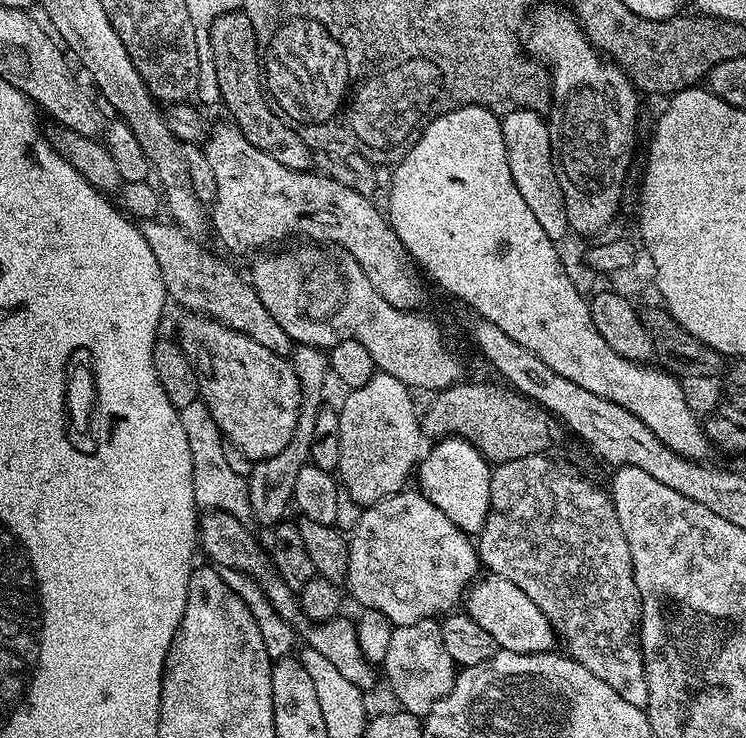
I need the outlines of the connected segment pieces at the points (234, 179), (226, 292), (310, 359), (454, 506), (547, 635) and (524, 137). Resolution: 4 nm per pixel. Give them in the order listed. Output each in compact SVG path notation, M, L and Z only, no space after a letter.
M232 122L218 125L213 132L211 129L203 149L214 169L214 182L218 182L216 199L210 205L210 228L230 251L255 253L271 249L271 244L287 236L309 236L312 242L327 242L351 254L366 270L370 286L390 306L405 310L421 307L421 273L406 255L387 215L376 209L375 199L342 186L330 175L319 176L316 170L287 169L270 154L255 149Z
M159 219L146 220L139 225L139 230L146 238L146 246L150 246L154 253L154 262L158 262L165 293L171 299L173 296L182 307L188 308L184 310L189 313L221 320L226 327L254 338L259 344L266 346L266 350L287 357L293 351L294 342L285 334L282 326L278 326L278 322L270 318L270 310L262 306L262 298L258 298L251 283L245 277L243 280L226 261L211 256L196 241L199 239L185 232L179 224L160 223Z
M301 344L291 353L290 363L300 383L300 417L292 440L278 454L265 460L257 460L251 465L252 473L247 473L248 493L252 503L252 516L260 524L275 526L285 519L284 511L290 508L300 480L300 471L310 460L310 442L314 442L314 418L319 414L324 396L324 383L330 380L330 360L325 349Z
M460 436L440 438L433 444L436 445L423 453L418 464L419 491L434 502L434 506L438 506L438 510L442 510L442 514L454 522L454 526L469 534L479 533L488 517L492 468L484 455Z
M495 574L485 577L485 580L477 579L469 587L466 593L466 614L474 622L478 622L478 626L482 626L482 630L486 630L490 638L494 638L497 649L518 654L553 651L557 647L556 640L558 644L558 632L546 618L546 614L542 614L542 610L538 610L538 606L534 606L534 602L530 602L530 598L522 594L522 590L518 590L518 586L514 586L514 582L506 577Z
M514 110L503 113L500 121L502 138L506 142L506 158L510 162L510 174L514 178L514 186L518 186L518 194L522 194L527 208L534 214L538 226L551 240L563 241L570 229L566 222L566 202L562 194L562 186L556 177L556 163L552 161L550 146L550 130L547 119L534 110Z

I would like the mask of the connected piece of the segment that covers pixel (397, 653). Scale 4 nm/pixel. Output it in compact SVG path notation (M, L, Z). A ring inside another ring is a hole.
M430 619L393 627L382 671L400 703L397 705L405 712L423 718L432 705L437 704L454 686L458 665L452 661L450 654L446 654L446 646L442 646L440 624Z

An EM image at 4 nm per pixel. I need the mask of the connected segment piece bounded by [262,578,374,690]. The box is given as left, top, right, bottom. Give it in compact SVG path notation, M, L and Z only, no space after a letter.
M279 578L264 580L262 587L269 602L274 606L274 610L282 619L291 624L296 630L297 637L302 638L303 643L309 648L318 650L329 662L337 668L345 678L350 678L362 690L368 690L372 684L373 665L364 656L362 646L358 642L355 623L351 619L347 620L344 614L336 617L334 620L325 620L323 622L313 622L307 616L302 614L298 603L297 593L290 587L286 586Z

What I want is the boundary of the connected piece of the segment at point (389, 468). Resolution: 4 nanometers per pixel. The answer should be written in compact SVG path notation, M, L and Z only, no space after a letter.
M377 371L376 375L366 382L366 386L351 389L347 393L344 405L339 405L340 441L342 442L342 458L338 469L338 477L344 483L343 491L359 506L377 504L382 498L393 496L405 487L408 475L413 475L422 456L422 429L418 419L418 408L412 401L413 393L398 378Z

